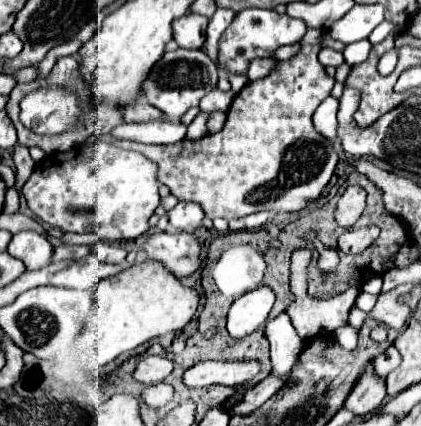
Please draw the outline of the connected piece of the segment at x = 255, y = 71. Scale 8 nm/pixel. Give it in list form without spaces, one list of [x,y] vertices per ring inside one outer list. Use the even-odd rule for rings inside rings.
[[[255,59],[255,61],[249,65],[249,71],[247,71],[249,81],[267,77],[267,75],[277,67],[277,63],[279,63],[277,59]]]

